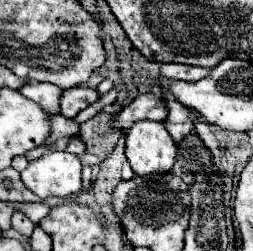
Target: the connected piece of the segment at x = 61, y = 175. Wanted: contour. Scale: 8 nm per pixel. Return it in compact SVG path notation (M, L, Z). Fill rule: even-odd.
M65 151L45 153L21 173L25 187L39 197L67 197L81 191L81 161Z

